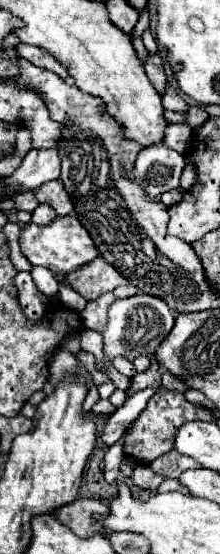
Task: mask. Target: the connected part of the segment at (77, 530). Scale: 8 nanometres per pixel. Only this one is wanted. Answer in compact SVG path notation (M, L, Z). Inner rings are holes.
M77 499L61 509L55 511L55 517L65 525L69 527L75 535L81 535L81 537L87 537L87 535L109 535L111 531L107 531L103 525L99 525L93 515L107 515L109 507L101 501L95 501L95 499Z

